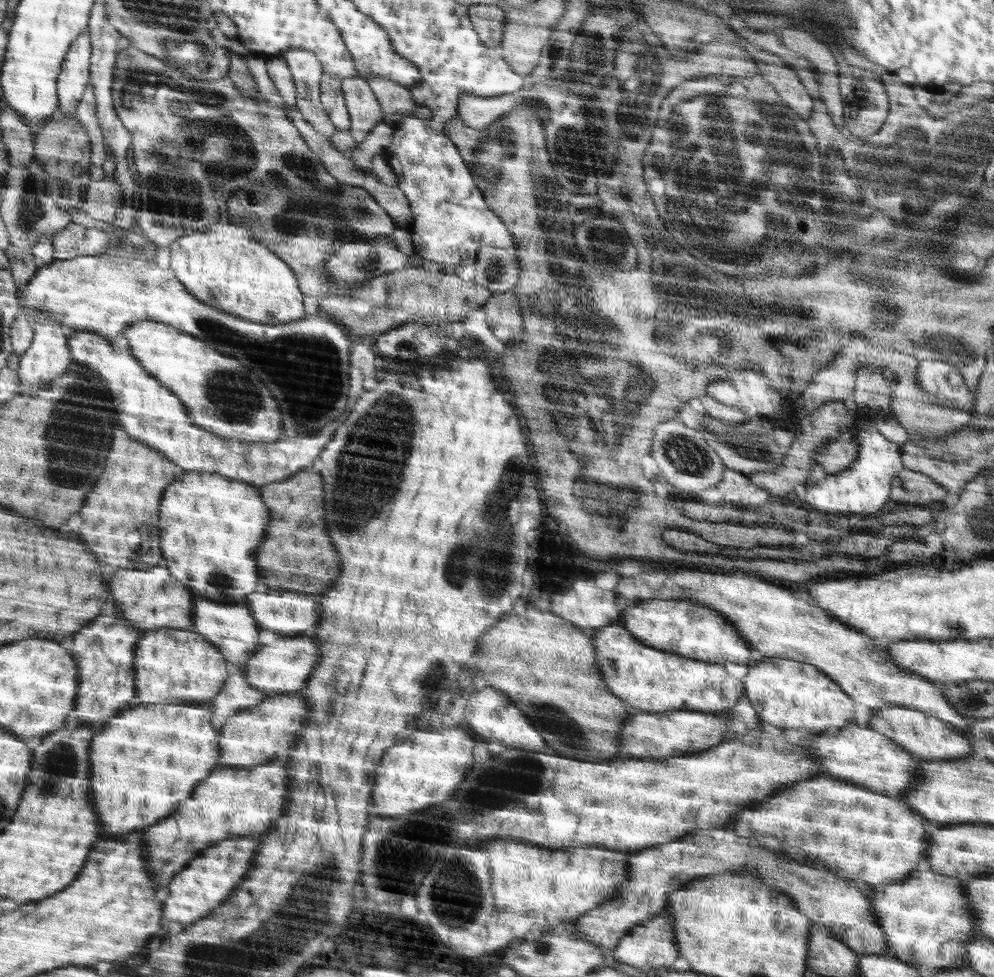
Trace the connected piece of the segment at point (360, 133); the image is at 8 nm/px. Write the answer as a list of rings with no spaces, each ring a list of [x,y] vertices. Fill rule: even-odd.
[[[360,76],[344,79],[342,89],[350,113],[350,134],[361,143],[374,126],[383,122],[380,103],[367,80]]]

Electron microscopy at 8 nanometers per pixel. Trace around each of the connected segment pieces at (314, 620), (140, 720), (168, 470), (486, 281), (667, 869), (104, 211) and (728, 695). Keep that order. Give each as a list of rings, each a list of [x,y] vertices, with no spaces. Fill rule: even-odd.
[[[251,592],[246,596],[245,602],[259,627],[264,630],[273,630],[280,636],[296,636],[307,634],[323,619],[321,595],[308,595],[298,592]]]
[[[210,702],[150,703],[129,707],[107,721],[102,732],[95,736],[91,750],[91,791],[94,792],[96,810],[104,824],[102,838],[112,840],[160,823],[162,818],[168,818],[170,812],[174,814],[182,803],[190,800],[203,780],[221,768],[221,729],[212,724],[214,718],[215,712],[212,712]]]
[[[120,424],[116,427],[111,454],[104,480],[100,480],[98,488],[90,492],[88,504],[81,510],[84,526],[90,526],[82,528],[82,536],[90,542],[88,548],[98,554],[100,562],[104,560],[104,568],[106,564],[112,570],[156,568],[165,560],[161,543],[161,504],[167,488],[186,471],[161,450],[132,439]]]
[[[486,246],[478,249],[469,276],[482,288],[504,293],[518,284],[519,274],[519,258],[514,248]]]
[[[710,828],[710,830],[692,830],[692,836],[686,836],[686,838],[680,838],[680,840],[676,839],[676,842],[662,844],[658,847],[650,847],[650,850],[642,850],[642,852],[633,852],[629,854],[629,866],[628,872],[630,876],[630,880],[628,880],[628,886],[624,886],[624,892],[620,892],[620,896],[613,896],[610,900],[608,900],[608,904],[602,904],[600,908],[596,908],[596,912],[588,912],[588,916],[584,916],[582,920],[578,920],[571,924],[570,926],[576,926],[576,930],[572,930],[578,932],[579,936],[583,936],[588,942],[599,946],[602,950],[610,950],[614,951],[617,946],[619,946],[621,939],[629,934],[629,931],[632,931],[634,928],[638,927],[638,925],[650,921],[652,917],[656,917],[656,915],[660,915],[660,912],[663,912],[667,907],[667,898],[669,892],[681,889],[683,886],[686,886],[688,883],[692,882],[692,880],[696,878],[702,878],[706,875],[730,875],[730,876],[747,876],[751,875],[752,878],[757,878],[761,880],[764,884],[768,886],[774,886],[778,888],[780,892],[784,893],[786,896],[790,896],[792,900],[795,901],[796,908],[799,909],[810,921],[816,924],[825,925],[828,929],[832,930],[832,933],[842,941],[848,948],[851,948],[858,955],[884,955],[887,951],[887,940],[885,939],[885,934],[882,929],[880,929],[880,925],[878,925],[878,917],[874,915],[873,910],[871,910],[871,900],[869,900],[868,894],[864,891],[860,886],[858,886],[857,882],[853,882],[852,880],[847,880],[845,877],[839,877],[835,873],[831,873],[826,868],[812,868],[810,866],[802,866],[802,863],[798,864],[798,862],[794,862],[794,860],[788,860],[788,858],[784,858],[784,856],[774,856],[772,852],[766,852],[764,848],[756,848],[756,846],[752,846],[754,842],[750,842],[748,838],[740,838],[740,836],[736,836],[732,830],[720,830],[720,828]]]
[[[115,178],[91,180],[81,208],[89,217],[111,223],[122,207],[123,186]]]
[[[618,622],[599,628],[595,631],[595,657],[599,670],[603,673],[603,681],[620,700],[628,706],[642,712],[667,711],[702,711],[715,713],[734,707],[739,702],[744,686],[740,680],[726,674],[720,663],[694,660],[691,657],[680,656],[672,652],[650,648],[637,640],[633,633]]]

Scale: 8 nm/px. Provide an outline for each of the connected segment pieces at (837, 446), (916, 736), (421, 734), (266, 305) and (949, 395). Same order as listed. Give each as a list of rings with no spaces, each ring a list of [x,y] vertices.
[[[852,430],[840,432],[838,438],[830,439],[822,451],[818,451],[813,458],[815,464],[827,471],[827,474],[834,474],[848,467],[855,462],[859,455],[859,447],[855,441]]]
[[[900,705],[880,707],[871,710],[871,718],[867,722],[870,729],[883,733],[892,742],[904,750],[918,756],[920,759],[935,761],[951,761],[963,759],[970,754],[970,742],[952,730],[952,723],[940,720],[940,717],[930,716],[918,709],[901,707]]]
[[[462,724],[454,728],[418,728],[410,731],[404,740],[392,746],[382,758],[376,771],[376,796],[374,808],[378,817],[394,817],[408,814],[418,808],[442,804],[462,784],[464,774],[472,768],[474,738],[462,730]]]
[[[226,218],[218,226],[212,226],[204,232],[196,232],[172,244],[170,246],[172,269],[196,299],[214,308],[228,311],[234,316],[260,324],[292,323],[292,320],[304,318],[302,308],[304,294],[298,290],[294,271],[282,257],[276,256],[276,253],[260,244],[250,234],[249,230],[236,226]]]
[[[920,359],[916,370],[917,385],[927,394],[955,402],[958,409],[970,410],[974,396],[970,394],[967,383],[959,368],[937,359]]]

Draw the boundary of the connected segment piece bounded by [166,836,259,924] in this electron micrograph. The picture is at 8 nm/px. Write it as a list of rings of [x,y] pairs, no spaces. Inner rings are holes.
[[[242,836],[242,838],[232,838],[226,842],[216,844],[210,848],[204,856],[196,858],[176,880],[172,882],[172,894],[166,902],[166,918],[182,924],[192,924],[196,920],[202,920],[212,914],[214,908],[218,908],[238,886],[238,882],[244,878],[246,870],[252,866],[252,854],[259,847],[256,838]]]

